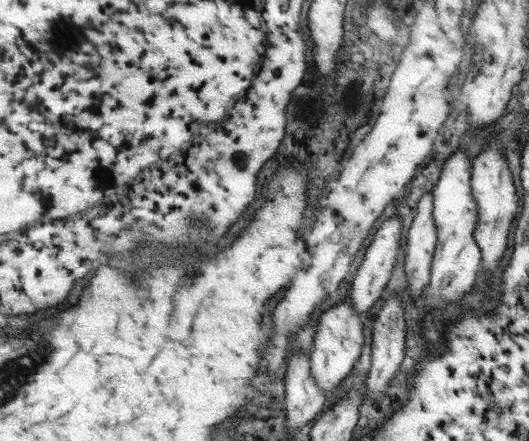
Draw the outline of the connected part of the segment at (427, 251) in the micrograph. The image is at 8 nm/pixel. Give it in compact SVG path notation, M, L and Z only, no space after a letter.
M424 192L416 206L418 212L406 238L407 248L404 258L404 273L408 280L406 290L412 294L415 301L418 301L422 294L422 288L430 282L430 265L438 239L433 208L433 192Z

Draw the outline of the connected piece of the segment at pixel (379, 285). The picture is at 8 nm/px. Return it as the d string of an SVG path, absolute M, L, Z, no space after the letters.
M393 216L384 221L377 232L370 245L366 247L366 253L359 269L356 271L356 277L352 281L350 292L347 296L350 298L350 306L352 310L359 316L368 313L368 310L376 304L380 298L380 294L384 292L390 276L393 274L394 265L396 264L396 256L401 246L401 230L402 218Z

